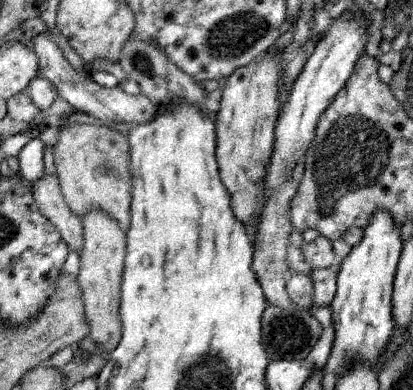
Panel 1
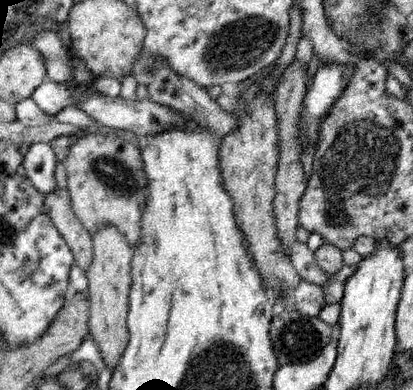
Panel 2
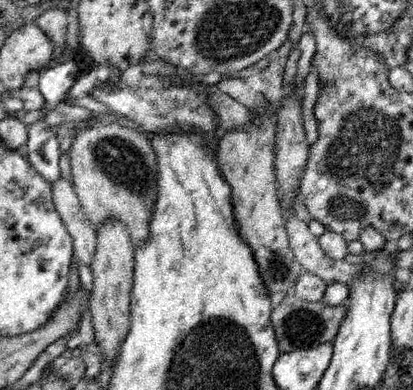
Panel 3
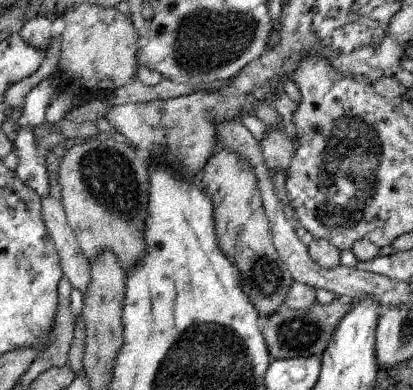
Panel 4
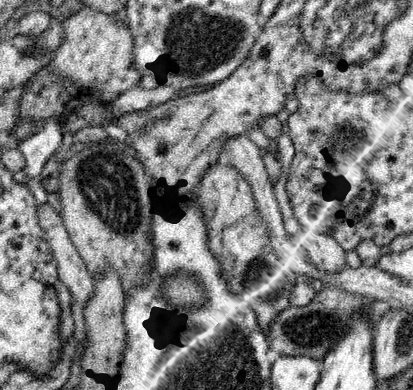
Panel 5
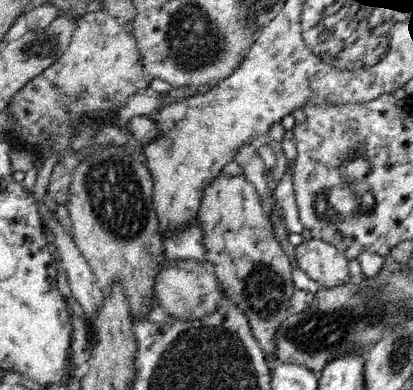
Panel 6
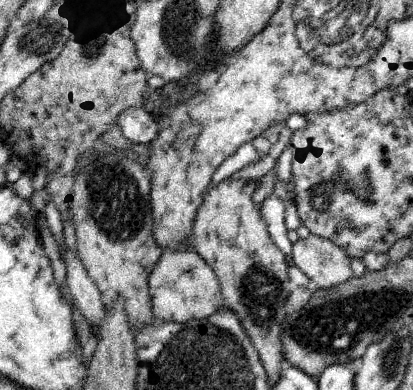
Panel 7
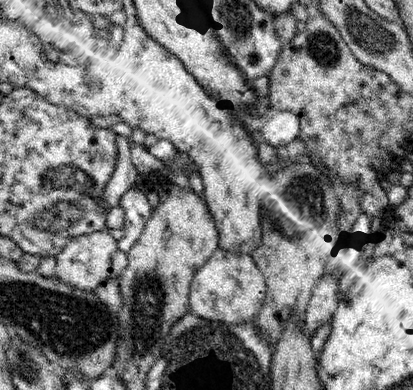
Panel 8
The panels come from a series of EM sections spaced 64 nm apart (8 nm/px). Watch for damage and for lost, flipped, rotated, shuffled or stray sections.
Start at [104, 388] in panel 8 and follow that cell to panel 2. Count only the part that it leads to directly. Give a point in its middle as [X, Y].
[294, 384]

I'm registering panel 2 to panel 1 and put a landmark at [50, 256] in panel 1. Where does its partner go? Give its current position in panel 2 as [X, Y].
[58, 261]

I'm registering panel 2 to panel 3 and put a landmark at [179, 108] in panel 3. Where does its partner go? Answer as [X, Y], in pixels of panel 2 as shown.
[174, 123]

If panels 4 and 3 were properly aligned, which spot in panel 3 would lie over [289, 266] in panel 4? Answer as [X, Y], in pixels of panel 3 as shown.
[300, 259]

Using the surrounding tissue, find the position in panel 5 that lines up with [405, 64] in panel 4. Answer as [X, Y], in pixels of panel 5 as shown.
[403, 67]

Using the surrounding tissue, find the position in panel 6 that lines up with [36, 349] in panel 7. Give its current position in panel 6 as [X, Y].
[38, 351]

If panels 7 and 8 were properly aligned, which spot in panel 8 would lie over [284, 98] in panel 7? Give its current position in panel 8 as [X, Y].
[126, 95]

